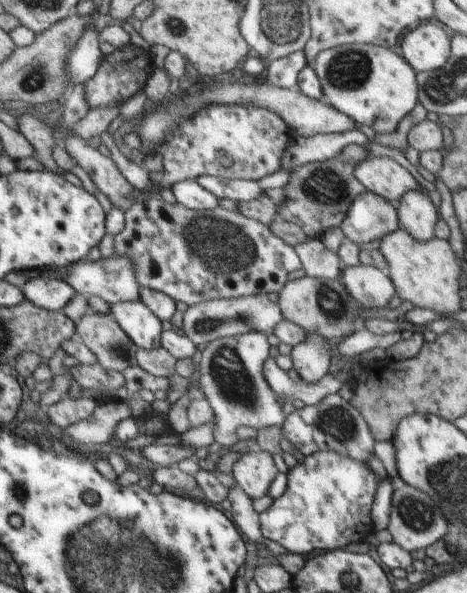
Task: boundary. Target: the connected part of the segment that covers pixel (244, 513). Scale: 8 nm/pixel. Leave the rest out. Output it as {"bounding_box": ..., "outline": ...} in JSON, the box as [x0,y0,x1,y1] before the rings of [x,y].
{"bounding_box":[227,485,265,546],"outline":[[[238,485],[229,489],[227,499],[232,503],[233,523],[242,531],[242,535],[260,546],[265,537],[262,535],[260,517],[254,510],[253,500]]]}

